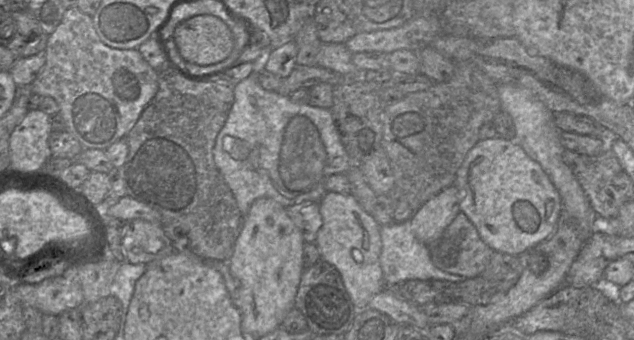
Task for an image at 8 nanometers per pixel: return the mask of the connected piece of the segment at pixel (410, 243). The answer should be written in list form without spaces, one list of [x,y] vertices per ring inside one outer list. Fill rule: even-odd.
[[[410,221],[398,223],[392,222],[380,226],[382,248],[380,253],[380,265],[385,283],[399,283],[407,280],[440,280],[450,282],[462,282],[466,278],[461,275],[445,272],[437,268],[431,261],[427,245],[417,240]]]

